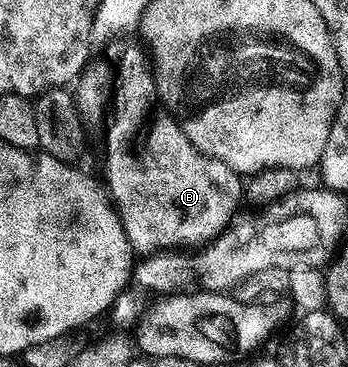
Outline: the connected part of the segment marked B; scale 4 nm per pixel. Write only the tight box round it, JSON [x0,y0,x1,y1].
[105,48,243,254]

